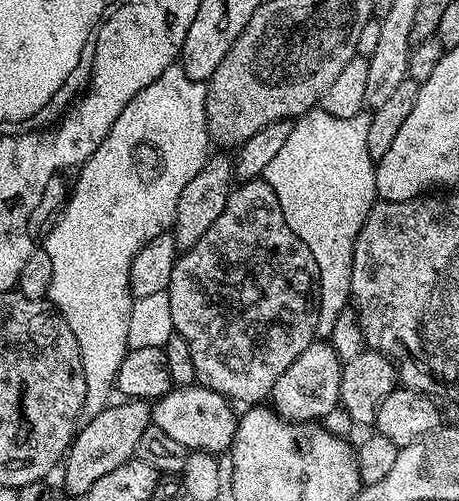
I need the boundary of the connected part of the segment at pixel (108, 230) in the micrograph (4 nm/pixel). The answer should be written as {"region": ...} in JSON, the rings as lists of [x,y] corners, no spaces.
{"region":[[[174,65],[165,67],[163,73],[147,85],[147,89],[135,93],[135,97],[121,108],[119,117],[115,117],[99,149],[95,149],[89,160],[81,164],[81,171],[65,206],[48,228],[49,236],[48,231],[44,236],[43,250],[47,257],[51,257],[51,289],[47,299],[65,318],[67,325],[71,325],[71,333],[75,333],[75,341],[79,341],[85,382],[83,415],[86,420],[93,419],[110,406],[109,394],[114,394],[119,365],[125,352],[130,350],[128,322],[135,300],[129,287],[132,261],[148,242],[172,228],[179,193],[183,193],[187,181],[203,169],[211,154],[205,116],[205,89],[206,84],[202,80],[187,77],[180,65]]]}

